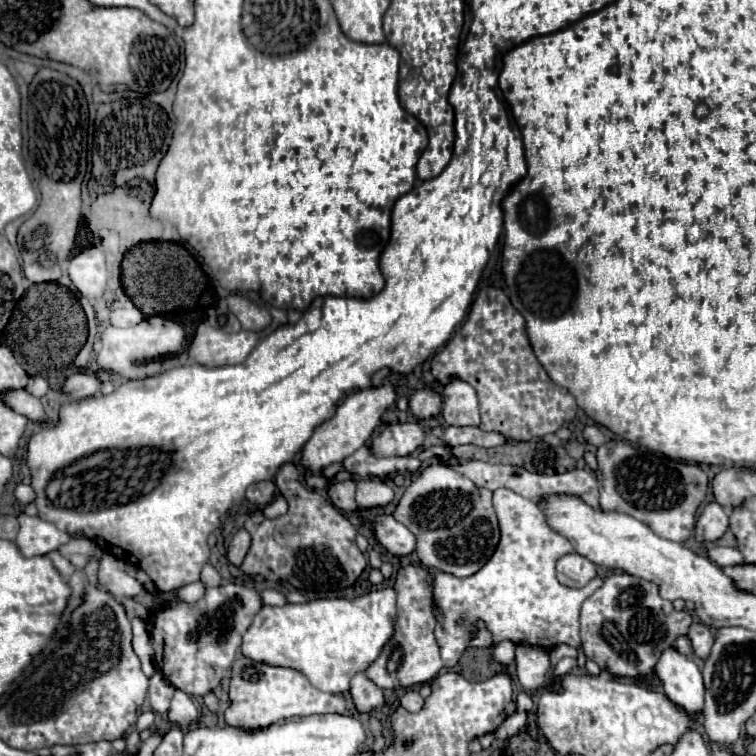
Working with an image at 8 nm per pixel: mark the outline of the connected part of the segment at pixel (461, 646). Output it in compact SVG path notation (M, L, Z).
M499 488L493 492L493 508L499 518L501 540L489 562L467 578L431 572L435 616L441 618L445 632L445 644L441 646L441 660L445 668L453 668L471 646L471 640L479 630L479 620L491 632L493 644L511 640L513 644L539 646L545 650L559 644L573 646L575 650L581 648L581 604L603 584L601 578L593 578L583 590L559 584L555 578L555 564L561 556L571 554L573 546L565 540L565 536L549 528L545 512L537 504L507 488Z

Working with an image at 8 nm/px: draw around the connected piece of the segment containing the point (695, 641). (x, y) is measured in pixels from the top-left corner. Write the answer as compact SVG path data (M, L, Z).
M701 622L693 624L691 630L689 630L689 640L691 640L691 644L693 644L695 654L705 660L705 658L709 656L711 644L713 644L713 636L711 636L709 626L705 626L705 624L701 624Z

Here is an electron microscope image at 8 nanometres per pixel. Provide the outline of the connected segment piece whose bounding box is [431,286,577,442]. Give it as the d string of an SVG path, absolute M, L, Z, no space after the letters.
M487 286L479 290L467 320L463 326L455 332L455 336L443 346L441 352L437 352L431 360L431 374L445 386L453 378L465 380L471 384L477 392L479 404L481 404L481 430L493 430L503 434L509 442L529 442L535 438L543 438L547 434L555 434L563 424L571 422L577 412L575 398L547 376L545 368L539 364L539 360L533 354L533 348L527 338L527 326L525 318L513 308L507 294L501 288Z

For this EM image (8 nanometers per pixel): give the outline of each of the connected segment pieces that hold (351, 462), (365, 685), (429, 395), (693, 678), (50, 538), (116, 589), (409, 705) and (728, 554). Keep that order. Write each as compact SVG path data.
M365 444L363 448L359 448L353 456L349 456L345 462L345 470L351 470L355 476L359 478L367 478L367 476L387 476L387 474L411 474L417 472L421 466L421 460L413 454L409 456L391 456L391 458L383 458L373 454L371 446Z
M357 674L351 680L351 698L355 702L355 708L361 714L373 712L377 708L383 708L387 704L383 690L379 690L371 680L367 680L365 674Z
M431 388L415 390L409 396L409 410L417 420L429 420L441 412L441 396Z
M669 648L661 654L655 674L661 680L665 696L679 708L685 708L689 714L703 712L703 678L699 666L691 658Z
M19 514L21 530L17 534L15 544L19 546L23 556L45 556L49 552L55 552L61 544L69 542L69 536L61 530L57 530L55 524L49 524L41 518L29 518L27 514Z
M105 554L103 562L99 562L99 582L105 590L109 590L113 596L139 596L143 592L143 586L137 578L127 574L125 562Z
M407 690L407 694L401 698L401 706L407 710L407 712L419 712L423 708L425 700L421 698L421 694L417 690Z
M709 546L707 550L709 558L717 564L717 566L735 566L735 564L743 564L743 554L737 548L723 548L723 546Z

